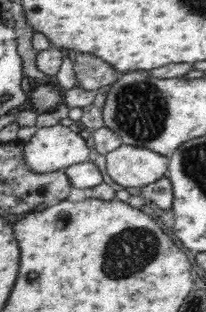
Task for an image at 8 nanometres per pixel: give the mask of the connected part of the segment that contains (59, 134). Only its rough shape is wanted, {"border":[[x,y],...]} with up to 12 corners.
{"border":[[70,126],[38,128],[22,142],[35,174],[88,160],[87,137]]}

